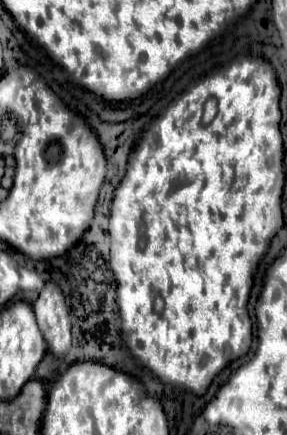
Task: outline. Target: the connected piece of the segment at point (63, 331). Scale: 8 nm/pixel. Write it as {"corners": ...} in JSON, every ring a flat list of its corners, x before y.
{"corners":[[46,283,34,303,34,313,38,327,46,339,48,351,54,357,64,357,72,345,72,335,70,313,60,287,56,287,54,283]]}

